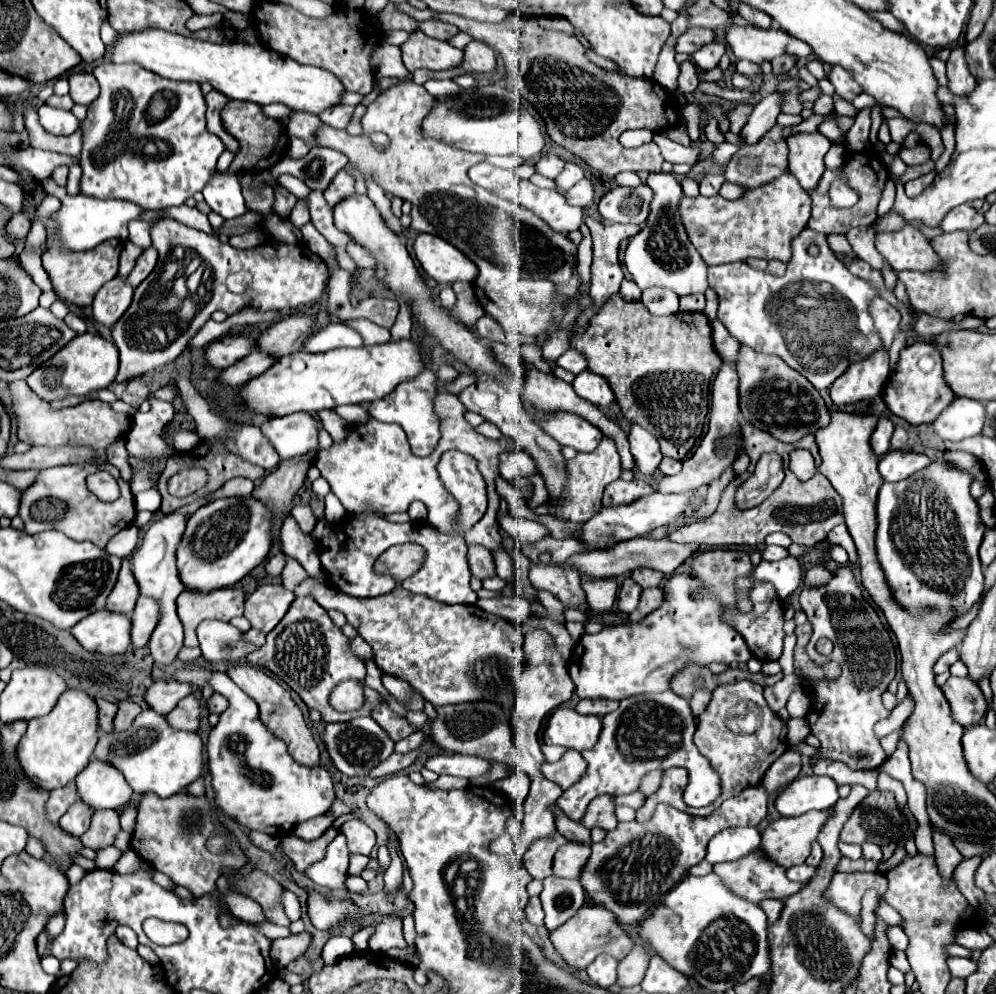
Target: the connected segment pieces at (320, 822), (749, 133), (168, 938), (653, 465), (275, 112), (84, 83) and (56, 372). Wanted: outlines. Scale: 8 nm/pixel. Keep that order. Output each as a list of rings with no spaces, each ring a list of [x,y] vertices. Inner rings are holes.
[[[328,815],[314,817],[314,819],[308,819],[308,821],[300,823],[300,825],[296,825],[294,835],[298,835],[304,841],[312,841],[320,837],[332,823],[334,823],[334,817],[328,817]]]
[[[774,91],[766,95],[760,103],[756,103],[754,113],[750,115],[750,121],[740,131],[744,145],[756,143],[766,131],[770,131],[776,125],[776,117],[780,115],[782,103],[784,103],[782,97],[784,97],[784,91]]]
[[[146,919],[144,933],[156,945],[174,945],[182,943],[188,937],[188,929],[180,923],[166,923],[160,919]]]
[[[632,425],[630,433],[628,433],[628,441],[630,441],[630,453],[634,455],[636,467],[640,469],[640,473],[654,475],[654,471],[658,469],[660,459],[662,459],[656,437],[652,433],[648,433],[646,429],[642,429],[640,425]]]
[[[274,103],[274,105],[268,105],[268,107],[262,107],[264,115],[266,117],[272,117],[272,119],[282,119],[282,117],[288,117],[292,113],[290,107],[284,107],[280,103]]]
[[[72,73],[68,77],[68,81],[70,81],[70,93],[68,95],[72,97],[74,103],[90,105],[100,93],[96,77],[90,73]]]
[[[82,333],[82,335],[76,335],[70,343],[66,343],[48,361],[44,361],[38,369],[34,369],[28,375],[26,383],[40,399],[56,401],[68,395],[88,395],[92,391],[106,389],[114,383],[116,373],[118,373],[116,345],[106,341],[98,333]]]

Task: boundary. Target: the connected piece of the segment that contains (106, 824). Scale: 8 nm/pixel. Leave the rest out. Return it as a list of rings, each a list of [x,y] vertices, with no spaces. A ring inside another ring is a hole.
[[[96,811],[92,815],[90,829],[80,837],[84,847],[94,851],[114,845],[116,835],[120,833],[120,815],[116,811]]]

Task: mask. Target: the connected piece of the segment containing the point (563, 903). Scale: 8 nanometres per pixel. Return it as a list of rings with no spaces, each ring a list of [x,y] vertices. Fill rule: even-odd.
[[[548,877],[544,879],[544,889],[540,893],[542,907],[546,913],[544,925],[548,931],[566,923],[584,903],[586,893],[576,879],[562,879],[562,877]]]

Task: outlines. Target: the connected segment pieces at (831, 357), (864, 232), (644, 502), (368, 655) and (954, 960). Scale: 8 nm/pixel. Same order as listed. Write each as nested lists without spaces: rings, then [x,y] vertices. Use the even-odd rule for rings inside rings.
[[[808,227],[792,241],[792,261],[784,277],[756,271],[738,261],[710,267],[708,283],[720,299],[718,319],[742,345],[780,355],[818,391],[828,389],[848,369],[854,361],[852,355],[860,351],[860,359],[866,359],[882,345],[868,315],[868,303],[878,293],[834,257],[826,235]],[[810,245],[820,249],[818,257],[808,255]]]
[[[860,227],[860,229],[852,229],[846,233],[852,249],[874,269],[882,269],[882,265],[886,263],[884,257],[878,253],[878,249],[874,247],[874,237],[876,237],[876,231],[874,227]]]
[[[652,493],[652,495],[644,495],[628,505],[620,505],[620,507],[606,507],[602,505],[602,509],[590,517],[588,521],[582,523],[578,539],[584,543],[586,551],[594,551],[594,549],[610,549],[614,545],[618,545],[620,541],[628,541],[634,537],[644,537],[650,535],[652,529],[672,523],[674,519],[680,517],[680,513],[690,509],[690,495],[660,495],[660,493]]]
[[[354,637],[354,639],[350,641],[350,647],[352,647],[352,651],[356,653],[356,657],[360,657],[360,659],[364,659],[364,661],[372,659],[372,649],[370,649],[368,643],[364,643],[360,637]]]
[[[948,957],[948,969],[952,977],[968,977],[970,973],[976,971],[976,961],[974,959],[964,959],[964,957]]]

